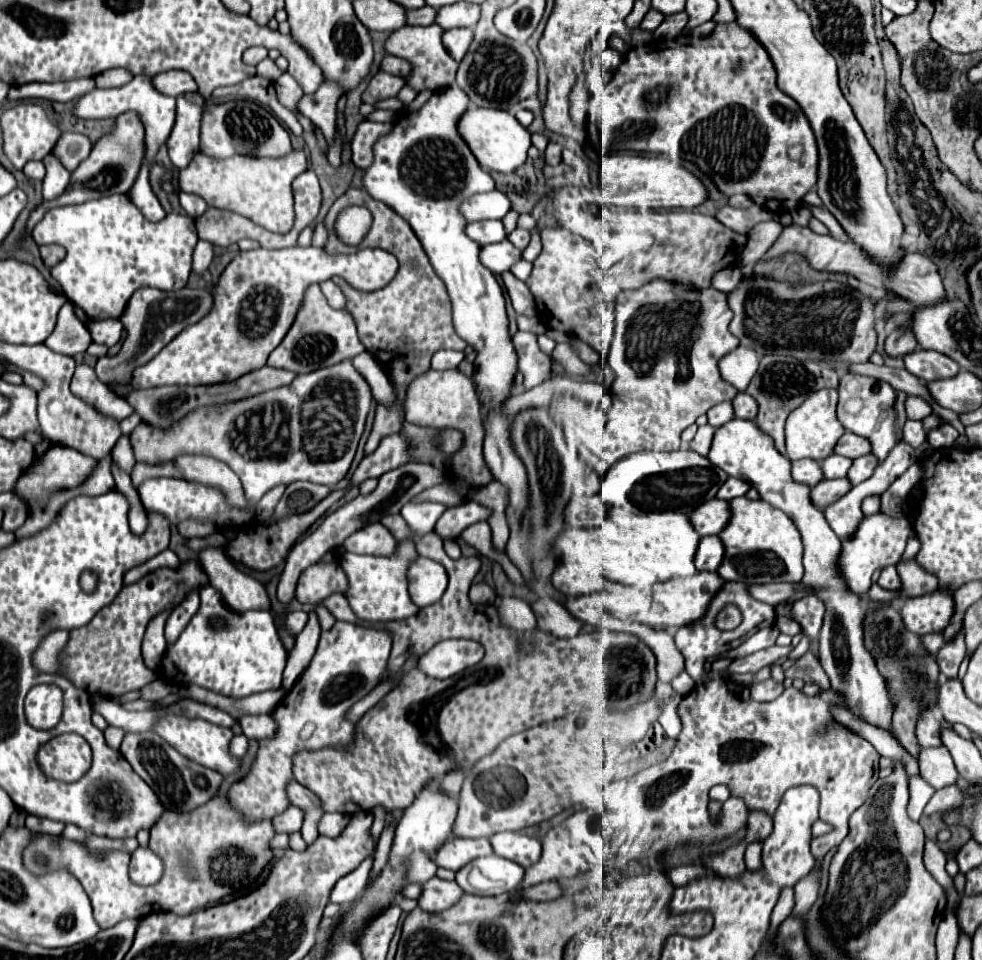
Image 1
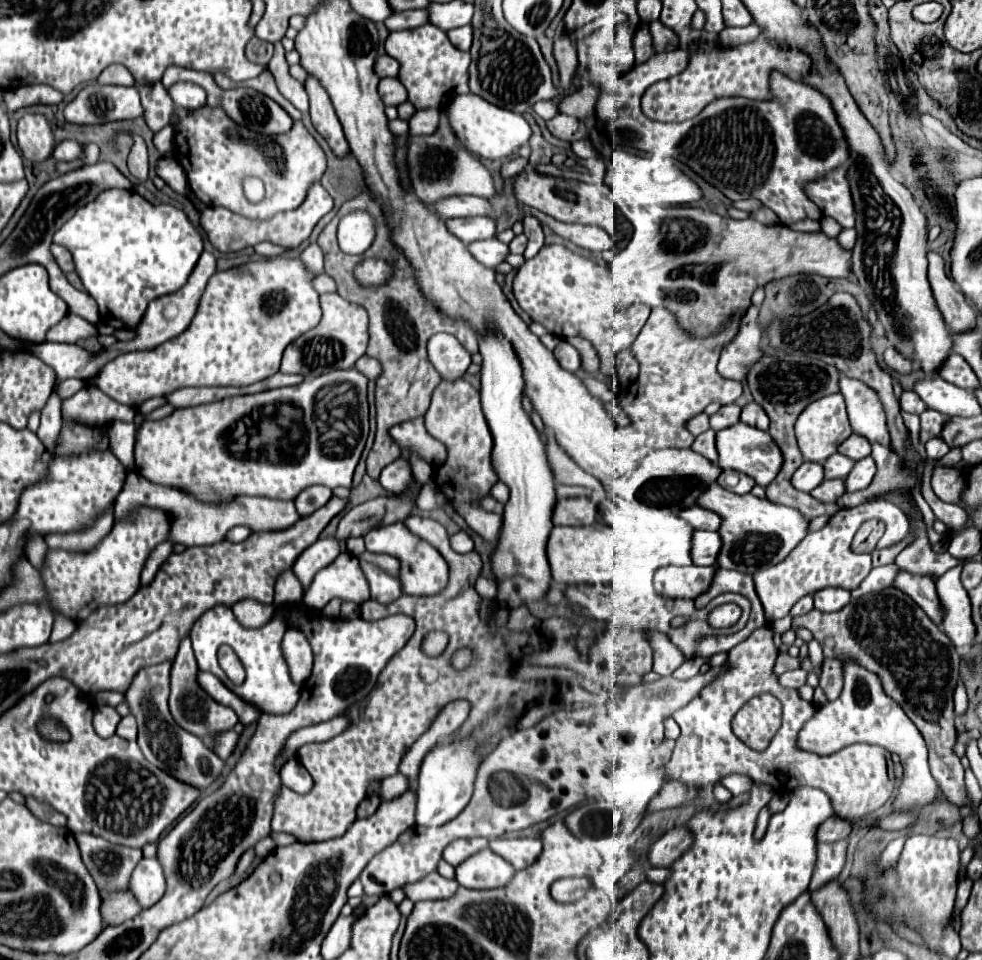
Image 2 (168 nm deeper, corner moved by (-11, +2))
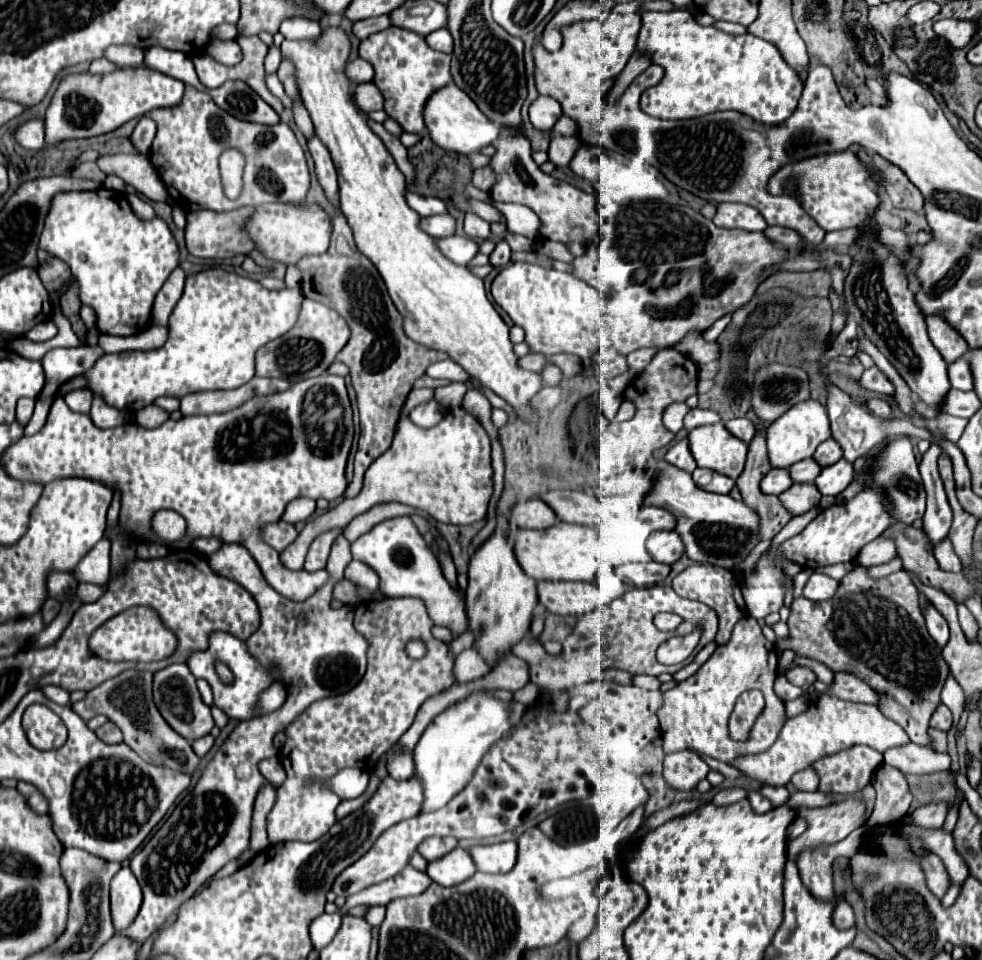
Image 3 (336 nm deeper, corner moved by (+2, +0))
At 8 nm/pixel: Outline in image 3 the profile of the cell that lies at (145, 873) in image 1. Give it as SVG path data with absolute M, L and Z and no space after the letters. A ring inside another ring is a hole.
M122 867L114 875L110 885L110 903L112 903L112 919L116 931L128 927L138 915L142 903L142 889L130 867Z

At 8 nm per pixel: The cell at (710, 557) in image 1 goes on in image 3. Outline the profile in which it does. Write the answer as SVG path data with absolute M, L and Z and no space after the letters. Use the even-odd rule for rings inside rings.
M676 531L652 533L646 541L646 547L648 547L648 553L654 557L654 561L666 563L666 565L676 563L686 551L686 545L682 545L682 539L678 537Z

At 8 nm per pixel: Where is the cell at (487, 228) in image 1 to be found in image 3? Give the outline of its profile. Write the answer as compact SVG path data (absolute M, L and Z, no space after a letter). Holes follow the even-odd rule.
M432 215L432 217L424 217L420 227L430 233L432 237L440 239L440 237L450 237L456 235L456 221L450 215Z

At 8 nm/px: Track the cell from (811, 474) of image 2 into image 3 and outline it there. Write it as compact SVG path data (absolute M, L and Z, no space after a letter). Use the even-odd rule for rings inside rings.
M772 469L764 479L762 479L762 491L770 495L780 495L792 485L792 477L788 469Z

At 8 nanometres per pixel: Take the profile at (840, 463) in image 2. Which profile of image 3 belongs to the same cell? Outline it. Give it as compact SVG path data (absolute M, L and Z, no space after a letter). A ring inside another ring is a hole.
M814 457L806 461L798 461L796 465L790 467L790 475L796 483L814 483L820 473L822 473L822 467L818 465L818 461L814 461Z

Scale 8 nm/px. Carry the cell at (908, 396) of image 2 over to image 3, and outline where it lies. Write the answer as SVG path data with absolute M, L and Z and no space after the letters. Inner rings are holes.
M872 397L868 407L870 407L870 411L872 411L872 413L876 413L876 415L878 415L878 417L882 417L882 419L892 417L892 407L890 407L890 403L888 403L888 401L884 401L884 399Z

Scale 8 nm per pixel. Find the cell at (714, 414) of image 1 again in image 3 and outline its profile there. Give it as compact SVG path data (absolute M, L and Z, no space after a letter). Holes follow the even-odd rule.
M690 409L690 413L684 419L686 431L692 431L702 425L712 425L712 423L720 423L720 417L710 409Z

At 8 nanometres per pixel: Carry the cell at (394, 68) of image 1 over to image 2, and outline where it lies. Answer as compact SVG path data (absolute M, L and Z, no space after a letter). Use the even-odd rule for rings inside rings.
M381 55L375 59L375 73L383 79L383 77L397 77L399 73L399 63L387 55Z

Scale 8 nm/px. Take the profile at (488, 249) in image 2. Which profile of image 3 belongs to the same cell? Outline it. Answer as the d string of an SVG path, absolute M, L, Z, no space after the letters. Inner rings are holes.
M452 235L452 237L438 239L438 247L454 263L466 265L466 267L470 265L470 261L478 253L478 243L474 239L470 239L470 237L460 237L460 235Z

